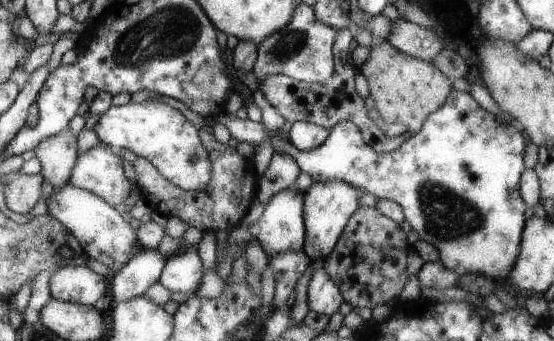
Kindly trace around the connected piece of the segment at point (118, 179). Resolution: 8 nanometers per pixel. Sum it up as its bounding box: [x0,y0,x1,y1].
[70,145,131,207]

